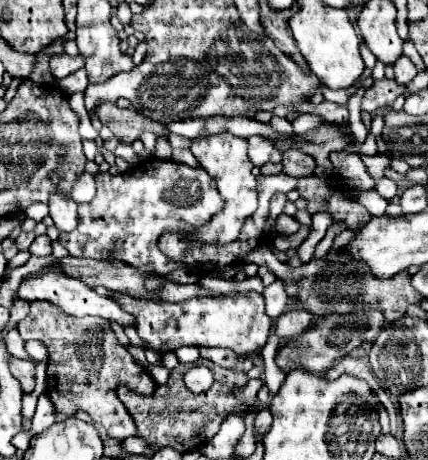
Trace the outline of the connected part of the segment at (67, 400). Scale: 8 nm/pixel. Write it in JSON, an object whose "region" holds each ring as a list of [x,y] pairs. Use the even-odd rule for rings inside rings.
{"region":[[[32,302],[28,316],[18,324],[18,332],[24,340],[36,338],[48,346],[48,396],[54,402],[58,422],[84,410],[116,440],[124,440],[138,432],[126,406],[116,400],[116,386],[124,384],[140,394],[152,394],[156,384],[146,368],[136,364],[128,350],[116,340],[116,334],[106,320],[94,316],[74,318],[50,302]]]}

